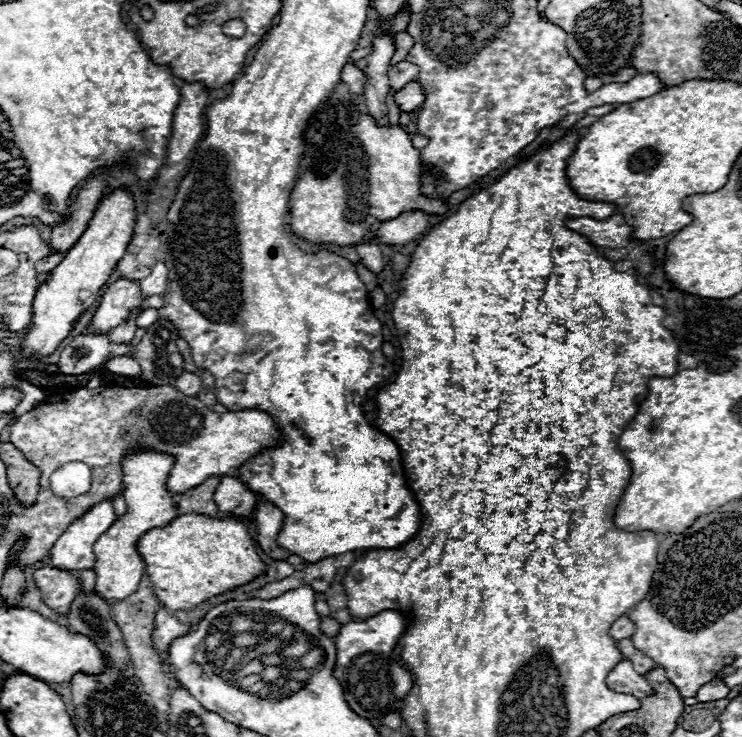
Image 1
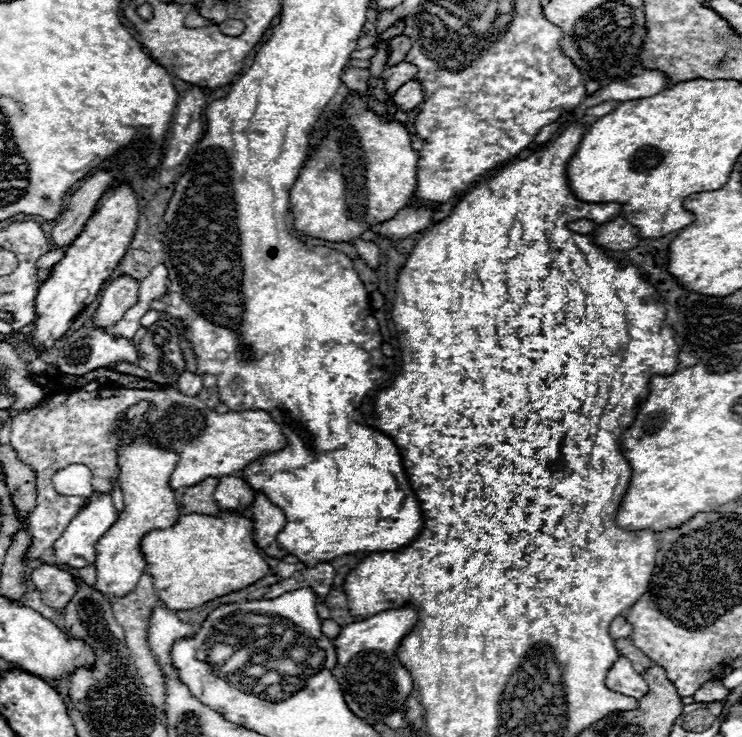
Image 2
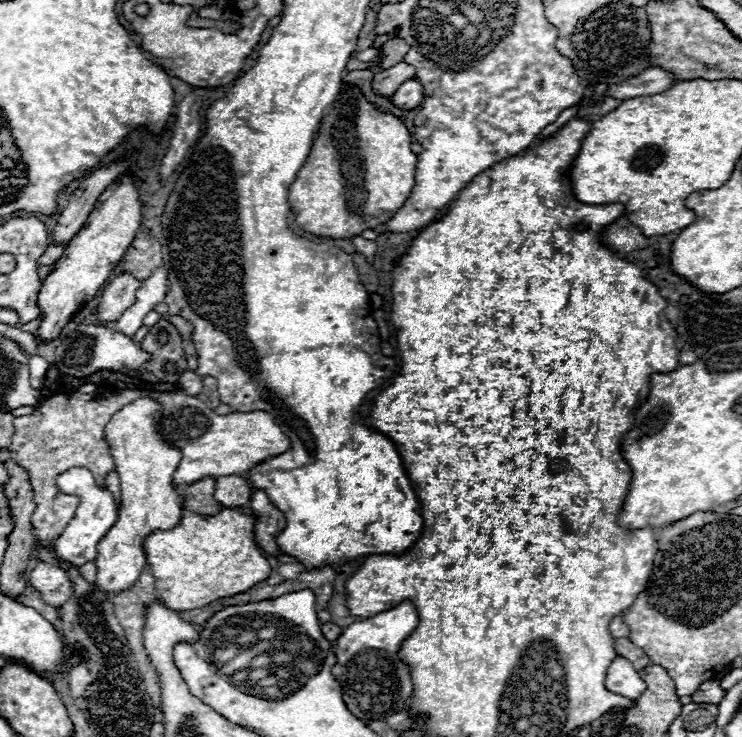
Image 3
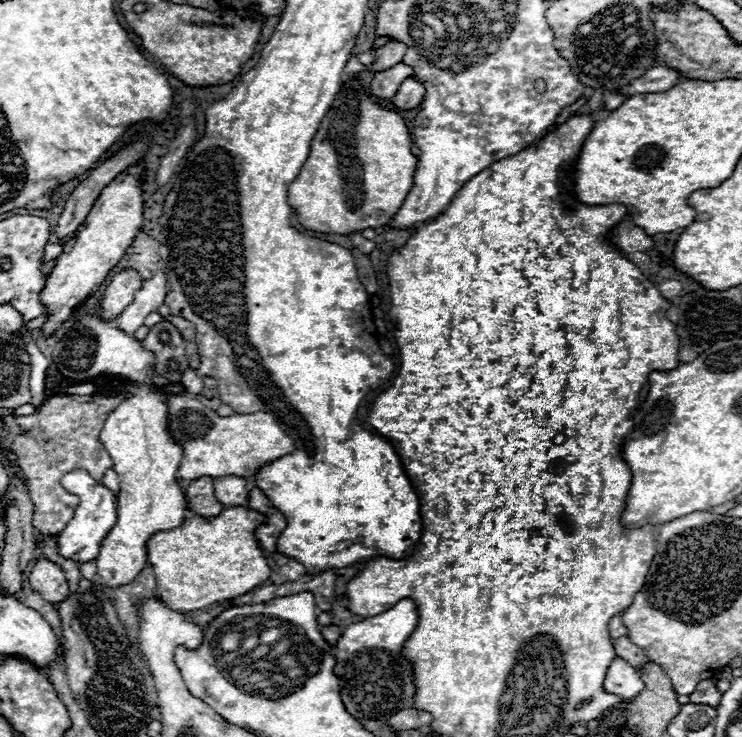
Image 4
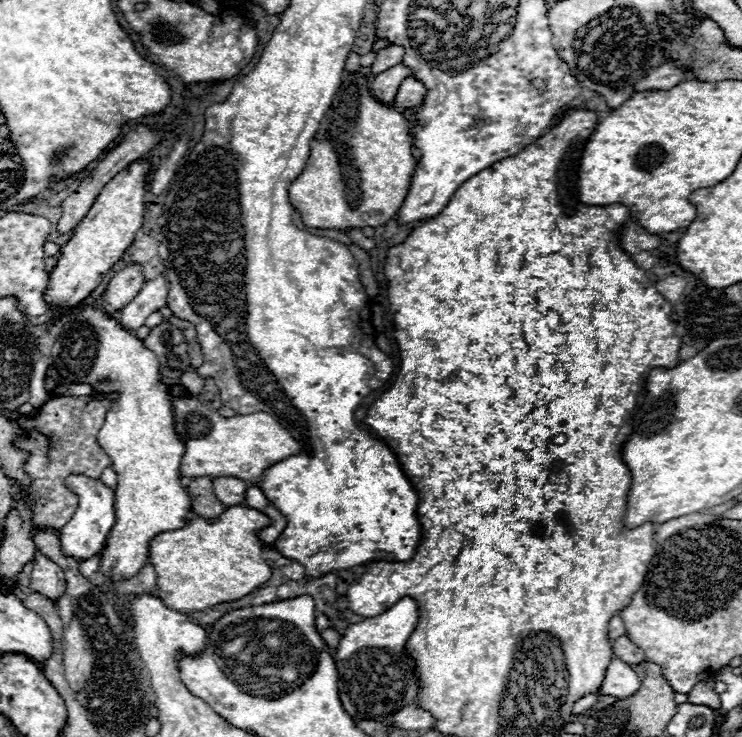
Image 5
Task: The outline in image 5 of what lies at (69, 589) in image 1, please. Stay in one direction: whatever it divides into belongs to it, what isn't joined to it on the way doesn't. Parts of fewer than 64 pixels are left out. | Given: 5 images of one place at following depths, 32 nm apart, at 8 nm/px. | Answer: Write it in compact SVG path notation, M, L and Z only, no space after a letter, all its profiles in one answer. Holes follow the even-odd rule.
M38 552L34 556L34 570L30 576L30 586L32 590L48 596L50 600L56 600L58 596L62 596L66 588L64 572L60 570L60 566L52 564L52 560L48 560L44 554Z

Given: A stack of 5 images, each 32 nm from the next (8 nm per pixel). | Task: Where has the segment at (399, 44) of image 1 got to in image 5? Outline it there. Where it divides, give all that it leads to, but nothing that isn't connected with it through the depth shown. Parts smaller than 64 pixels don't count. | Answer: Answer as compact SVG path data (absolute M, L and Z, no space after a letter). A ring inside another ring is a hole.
M386 46L384 50L376 52L376 62L372 64L370 74L376 76L376 74L380 74L380 72L384 72L384 70L400 64L402 56L404 56L404 48L402 46Z

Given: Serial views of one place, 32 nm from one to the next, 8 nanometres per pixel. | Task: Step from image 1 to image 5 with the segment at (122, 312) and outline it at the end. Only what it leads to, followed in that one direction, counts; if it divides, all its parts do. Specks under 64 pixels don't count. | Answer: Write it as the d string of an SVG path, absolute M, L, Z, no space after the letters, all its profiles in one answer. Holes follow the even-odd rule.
M124 266L118 270L104 294L104 308L110 314L120 312L144 286L144 276L142 276L142 266Z

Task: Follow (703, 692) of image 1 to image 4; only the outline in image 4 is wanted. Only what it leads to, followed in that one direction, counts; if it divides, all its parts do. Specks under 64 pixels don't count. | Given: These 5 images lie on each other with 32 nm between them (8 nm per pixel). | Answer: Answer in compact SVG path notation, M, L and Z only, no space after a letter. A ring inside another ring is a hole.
M713 678L701 681L694 692L690 694L690 702L698 702L698 704L710 704L710 706L718 706L720 702L720 691L716 686L717 681Z

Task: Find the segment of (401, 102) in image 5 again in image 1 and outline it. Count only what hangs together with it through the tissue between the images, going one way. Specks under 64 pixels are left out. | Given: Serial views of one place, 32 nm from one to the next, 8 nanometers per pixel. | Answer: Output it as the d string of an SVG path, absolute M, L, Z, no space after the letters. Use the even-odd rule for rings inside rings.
M408 82L408 86L400 88L394 96L396 104L402 108L402 112L412 112L424 102L424 90L418 82Z

